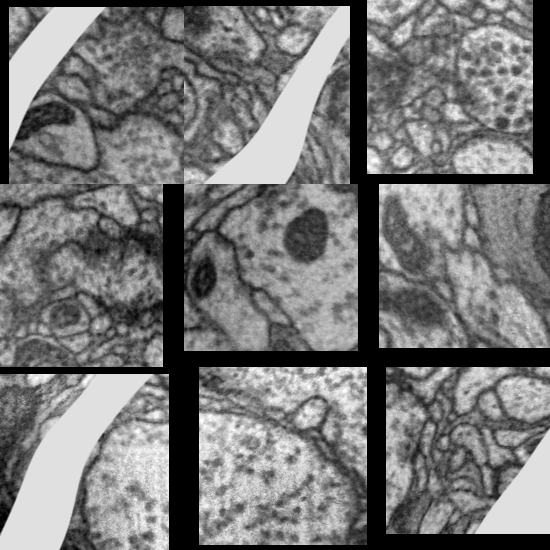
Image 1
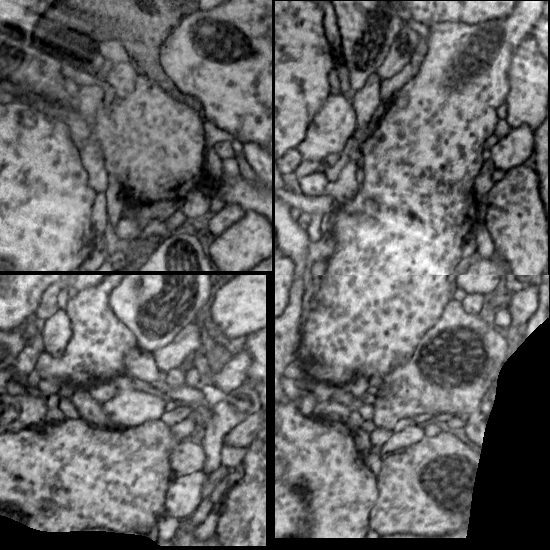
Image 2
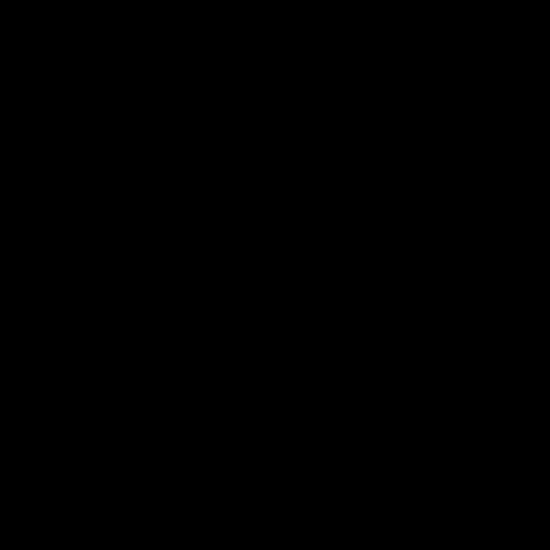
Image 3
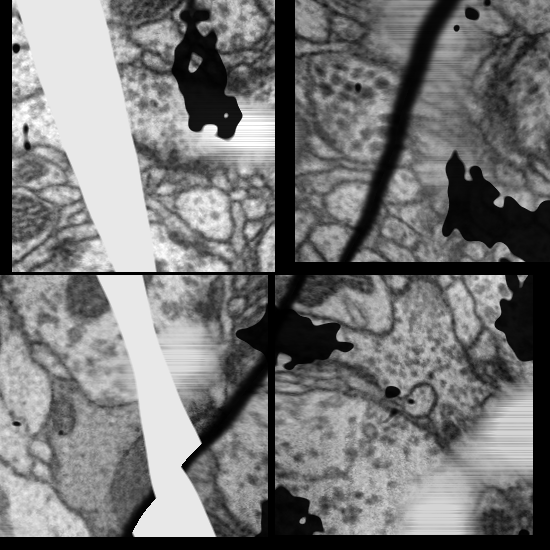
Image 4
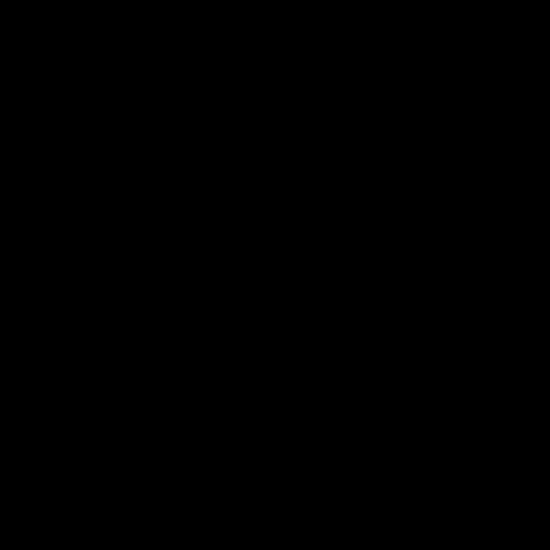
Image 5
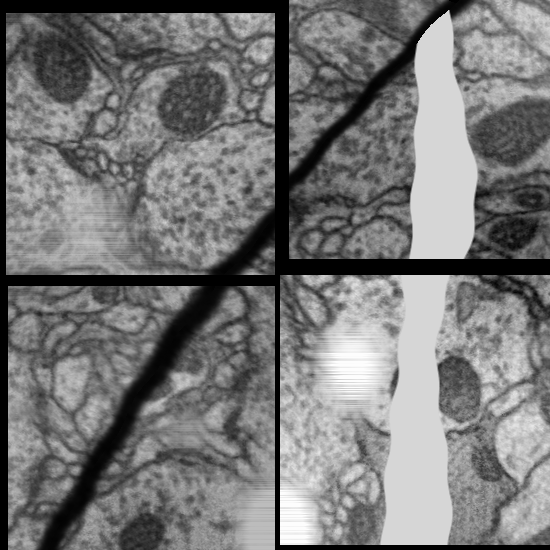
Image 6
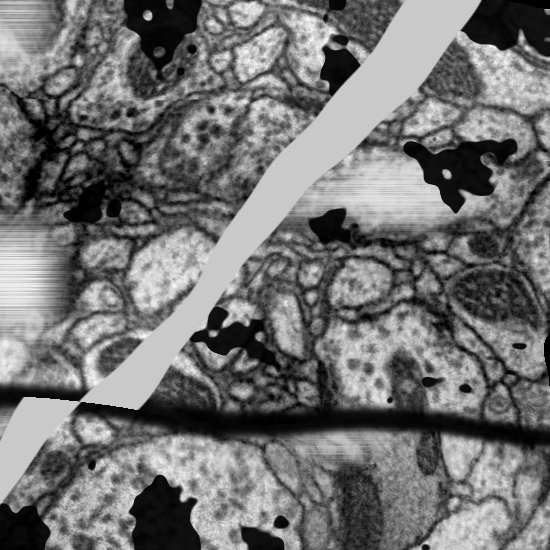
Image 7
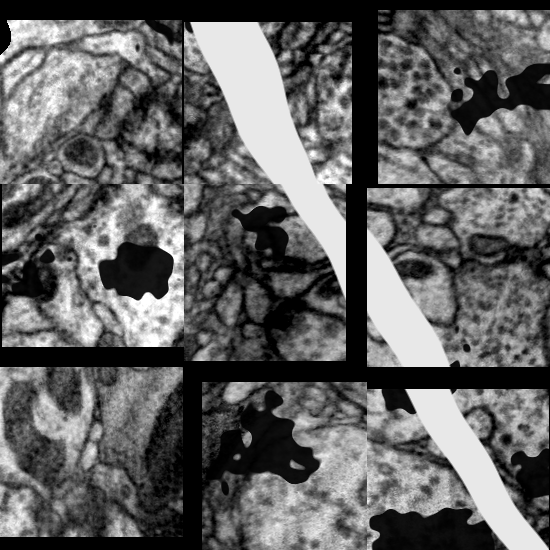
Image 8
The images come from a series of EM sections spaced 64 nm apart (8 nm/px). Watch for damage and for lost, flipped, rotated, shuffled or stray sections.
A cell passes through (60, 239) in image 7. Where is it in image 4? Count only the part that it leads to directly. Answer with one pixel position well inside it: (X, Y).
(432, 172)

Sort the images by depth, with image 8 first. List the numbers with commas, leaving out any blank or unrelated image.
8, 1, 4, 7, 2, 6

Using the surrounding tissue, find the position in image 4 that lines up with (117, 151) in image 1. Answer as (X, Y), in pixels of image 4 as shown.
(404, 309)

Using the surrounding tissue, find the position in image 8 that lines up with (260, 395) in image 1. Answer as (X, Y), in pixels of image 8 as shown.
(389, 419)

